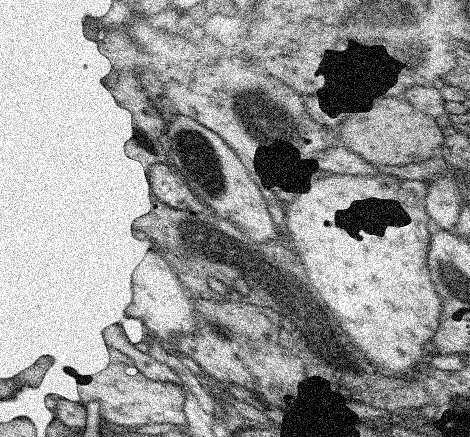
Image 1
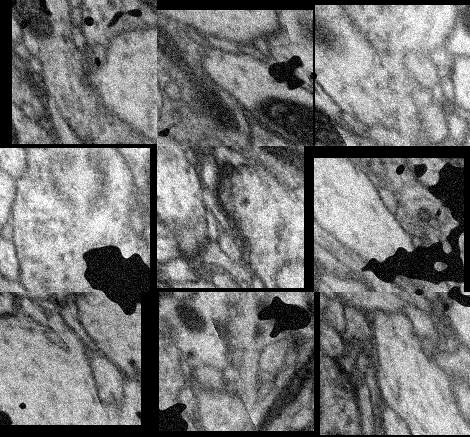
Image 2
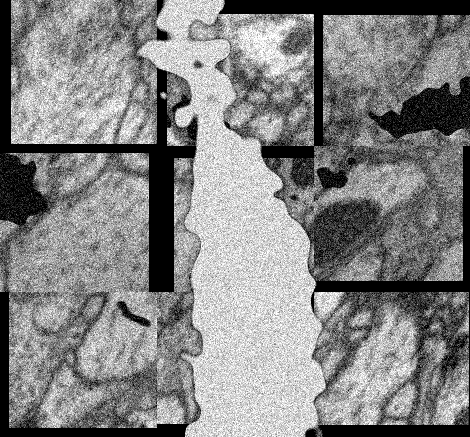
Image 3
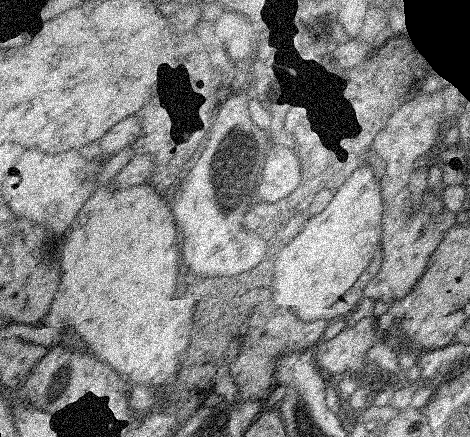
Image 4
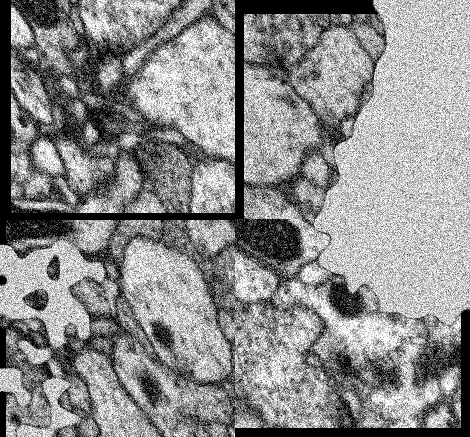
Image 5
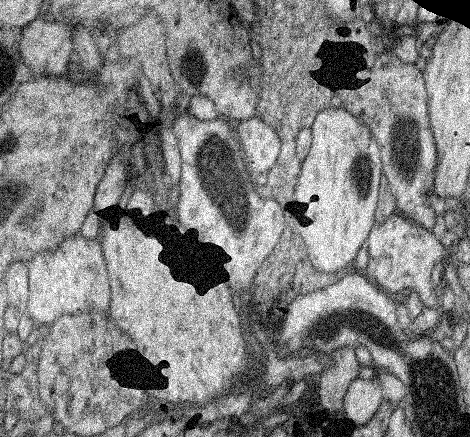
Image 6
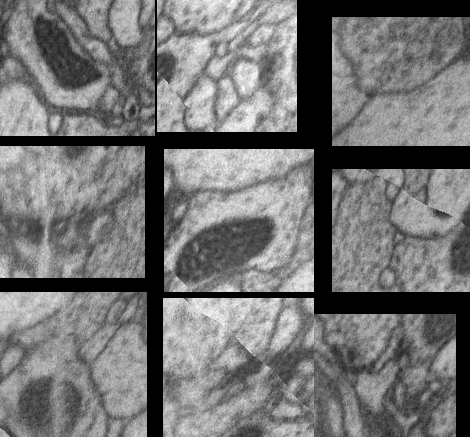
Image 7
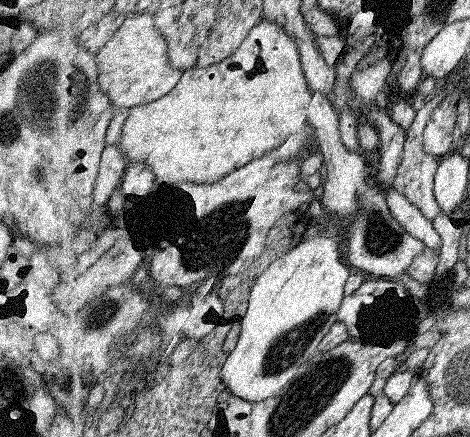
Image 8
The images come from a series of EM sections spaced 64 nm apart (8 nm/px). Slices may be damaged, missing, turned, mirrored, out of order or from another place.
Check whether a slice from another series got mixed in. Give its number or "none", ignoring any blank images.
none

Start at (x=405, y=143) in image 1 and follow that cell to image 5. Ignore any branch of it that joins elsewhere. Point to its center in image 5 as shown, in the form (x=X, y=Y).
(x=332, y=77)

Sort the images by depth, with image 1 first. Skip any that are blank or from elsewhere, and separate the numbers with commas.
1, 2, 3, 4, 5, 6, 7, 8

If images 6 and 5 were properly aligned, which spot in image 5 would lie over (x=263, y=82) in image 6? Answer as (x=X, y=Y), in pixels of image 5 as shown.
(x=280, y=338)

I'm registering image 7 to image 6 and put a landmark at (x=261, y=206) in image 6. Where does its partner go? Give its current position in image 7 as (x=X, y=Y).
(x=266, y=258)

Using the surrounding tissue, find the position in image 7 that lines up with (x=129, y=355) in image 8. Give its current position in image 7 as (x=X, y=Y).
(x=99, y=187)

